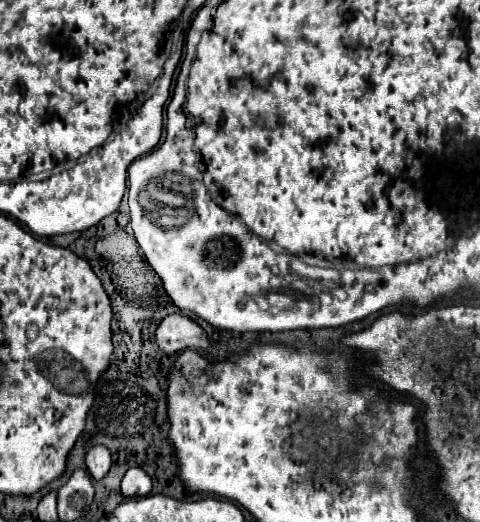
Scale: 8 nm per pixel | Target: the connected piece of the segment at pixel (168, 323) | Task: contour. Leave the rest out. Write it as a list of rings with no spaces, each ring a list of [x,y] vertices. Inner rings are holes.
[[[184,314],[166,316],[156,330],[156,342],[166,356],[176,356],[186,348],[198,352],[210,350],[208,336],[202,326]]]

